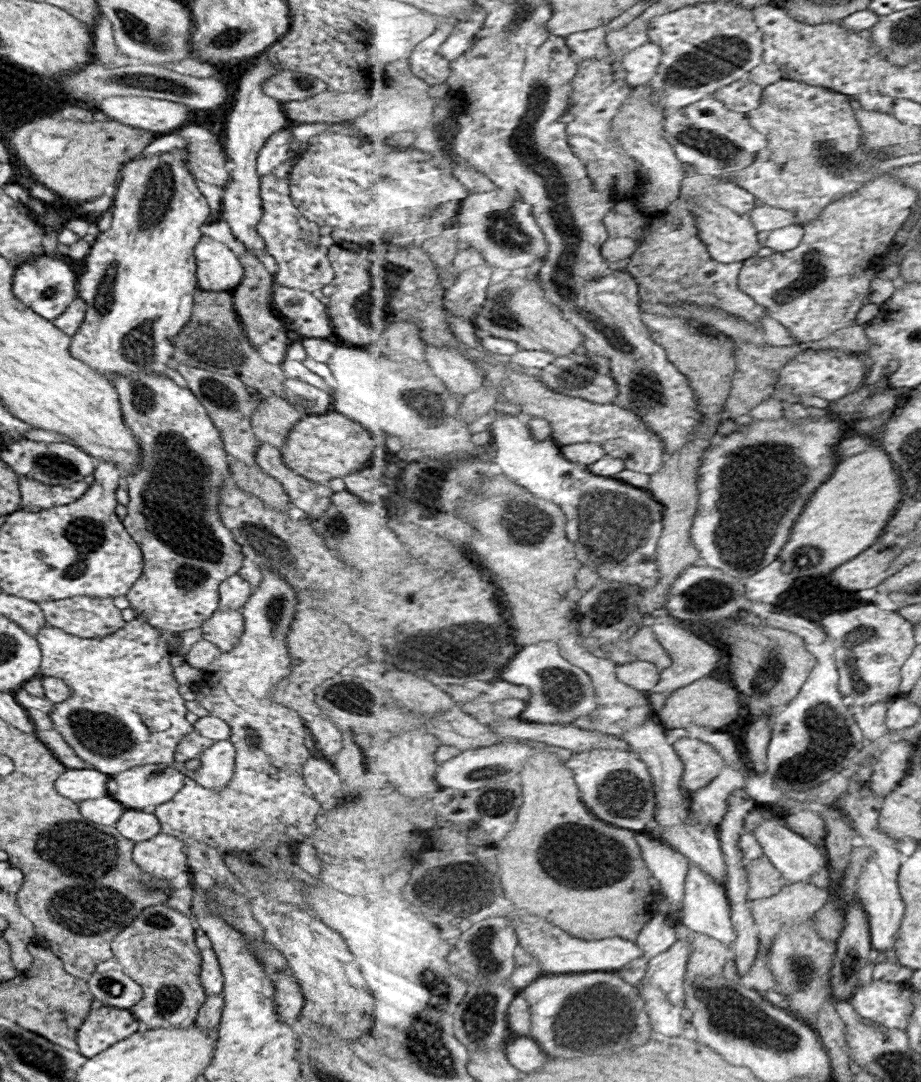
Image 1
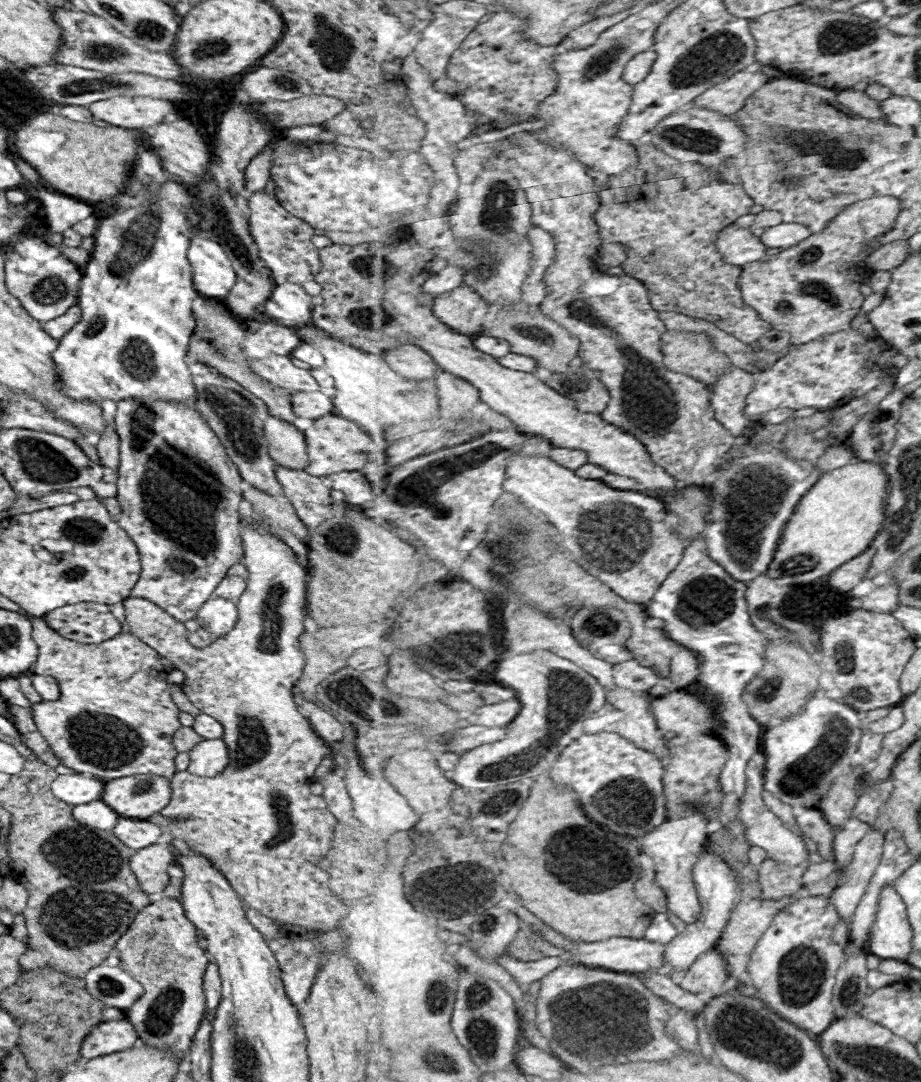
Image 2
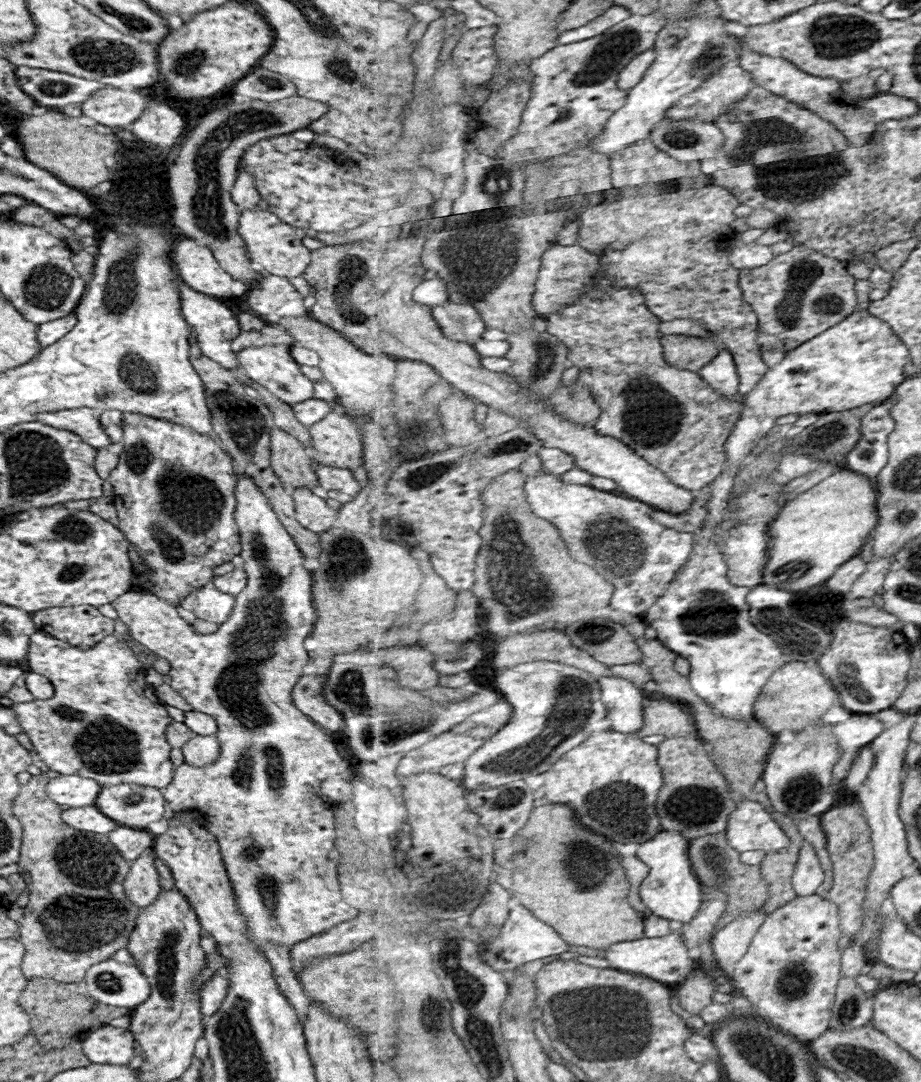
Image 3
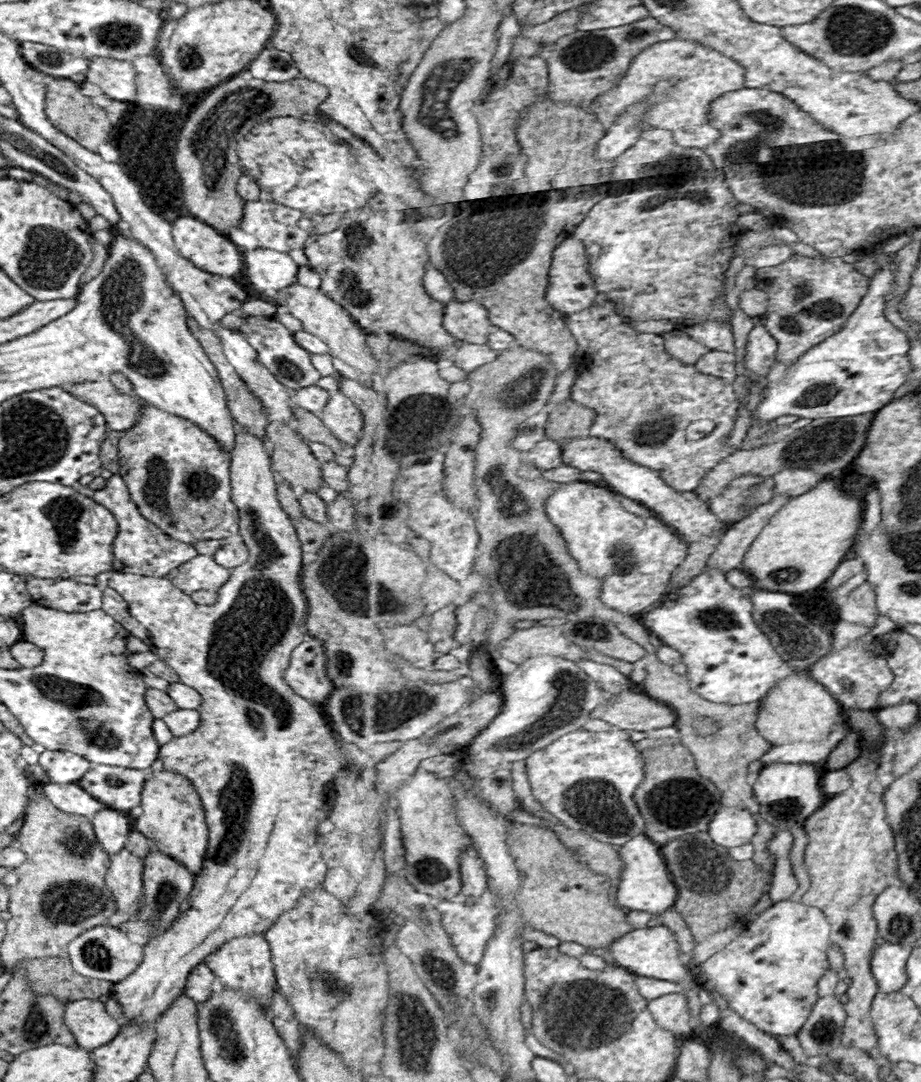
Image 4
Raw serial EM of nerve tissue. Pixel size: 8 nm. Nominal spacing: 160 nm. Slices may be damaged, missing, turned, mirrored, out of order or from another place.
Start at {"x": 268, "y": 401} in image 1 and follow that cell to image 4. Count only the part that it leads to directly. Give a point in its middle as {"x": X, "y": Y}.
{"x": 291, "y": 459}

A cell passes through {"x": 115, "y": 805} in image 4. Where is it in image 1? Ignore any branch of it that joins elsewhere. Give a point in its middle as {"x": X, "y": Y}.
{"x": 152, "y": 785}

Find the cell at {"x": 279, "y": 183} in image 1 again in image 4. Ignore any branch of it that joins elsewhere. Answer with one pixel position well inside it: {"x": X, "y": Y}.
{"x": 276, "y": 228}

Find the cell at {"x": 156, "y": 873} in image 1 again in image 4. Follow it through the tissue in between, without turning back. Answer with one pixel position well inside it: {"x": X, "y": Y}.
{"x": 124, "y": 876}

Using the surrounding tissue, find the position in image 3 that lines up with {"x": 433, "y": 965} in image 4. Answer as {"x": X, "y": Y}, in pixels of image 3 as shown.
{"x": 450, "y": 979}

